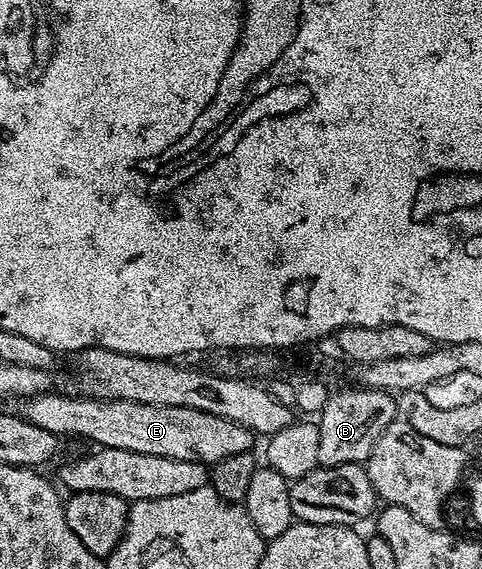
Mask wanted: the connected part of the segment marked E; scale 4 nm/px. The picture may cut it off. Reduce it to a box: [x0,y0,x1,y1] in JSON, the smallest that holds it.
[17,390,257,466]

